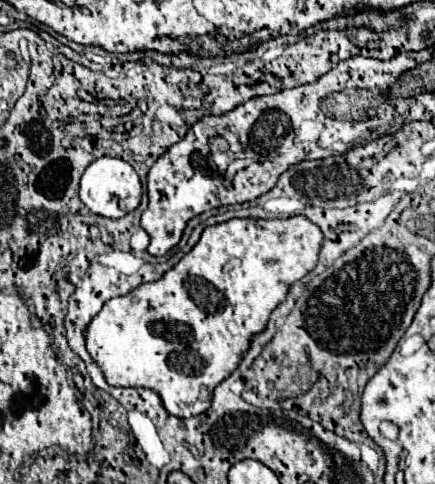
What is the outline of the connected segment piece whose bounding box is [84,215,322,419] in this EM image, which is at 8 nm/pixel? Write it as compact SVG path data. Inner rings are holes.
M300 215L288 217L288 219L252 219L252 217L246 217L246 219L230 219L230 221L220 223L220 225L210 225L202 231L200 241L160 279L156 279L152 283L142 283L140 287L132 289L128 295L120 295L120 297L106 301L102 311L84 329L86 349L92 355L92 359L100 365L100 369L102 369L102 373L110 385L114 385L114 387L150 387L162 397L162 403L170 415L176 415L182 419L200 415L210 407L214 387L238 367L240 355L248 349L252 335L266 327L266 321L268 321L268 315L272 313L272 309L286 299L288 285L296 283L308 271L314 269L314 265L318 261L318 253L320 253L320 243L322 243L322 231L314 223L310 223L306 217L300 217Z

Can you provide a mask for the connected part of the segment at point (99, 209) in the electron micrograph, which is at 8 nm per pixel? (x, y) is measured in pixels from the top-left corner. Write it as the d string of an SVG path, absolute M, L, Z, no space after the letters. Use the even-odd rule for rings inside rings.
M98 157L96 161L92 161L82 179L80 179L80 199L82 203L96 215L102 217L124 217L126 213L134 211L140 205L140 197L142 197L142 185L138 179L138 173L132 169L130 163L126 163L122 157Z

